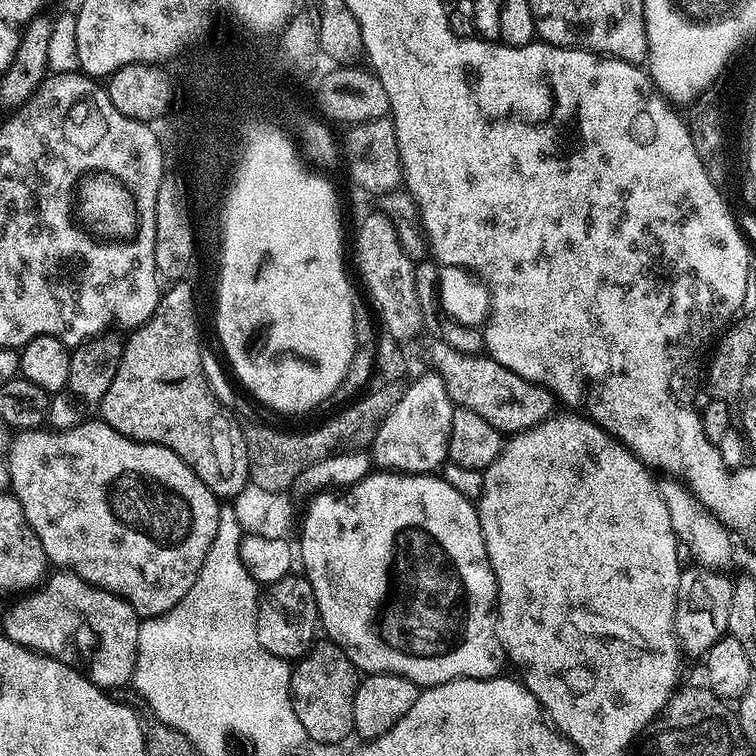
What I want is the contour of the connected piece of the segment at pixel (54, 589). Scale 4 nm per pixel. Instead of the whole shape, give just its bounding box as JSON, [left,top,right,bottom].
[2,570,142,690]

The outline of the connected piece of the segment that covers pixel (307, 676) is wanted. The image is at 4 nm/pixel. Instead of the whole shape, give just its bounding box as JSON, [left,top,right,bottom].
[291,642,358,744]

